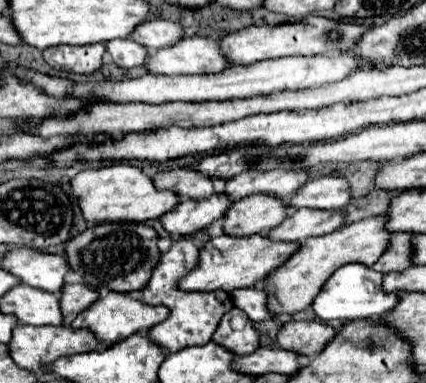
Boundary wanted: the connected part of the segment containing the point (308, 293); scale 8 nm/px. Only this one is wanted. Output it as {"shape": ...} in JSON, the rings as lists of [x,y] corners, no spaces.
{"shape":[[[379,214],[373,218],[363,218],[361,222],[347,224],[331,234],[301,242],[301,250],[293,254],[293,258],[289,258],[289,262],[285,262],[285,266],[277,270],[277,274],[273,274],[269,282],[265,282],[265,288],[271,292],[269,306],[273,306],[273,312],[295,314],[305,310],[307,306],[311,306],[313,298],[321,292],[321,288],[331,278],[331,274],[349,262],[365,262],[367,266],[373,266],[389,248],[393,238],[393,234],[385,228],[385,224],[387,224],[387,216]]]}

